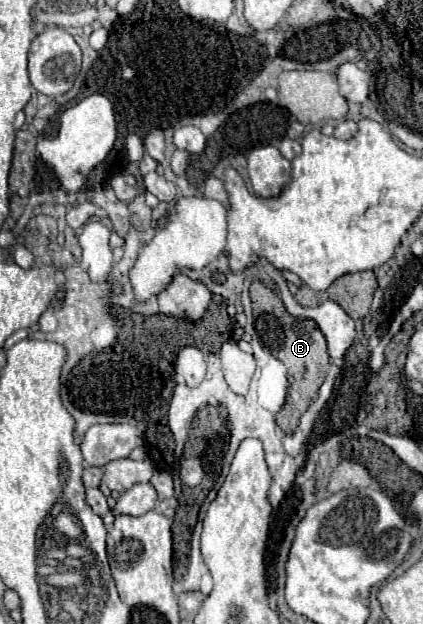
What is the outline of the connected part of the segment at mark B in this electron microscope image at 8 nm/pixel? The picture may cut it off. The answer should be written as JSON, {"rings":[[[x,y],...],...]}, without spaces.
{"rings":[[[255,280],[251,284],[251,300],[253,300],[255,328],[261,336],[261,340],[287,368],[289,392],[287,392],[287,400],[285,400],[283,410],[277,414],[277,424],[283,430],[283,434],[291,434],[297,428],[301,414],[317,398],[317,390],[319,390],[319,386],[323,384],[323,380],[327,376],[329,354],[327,354],[325,336],[313,320],[291,316],[285,310],[281,296],[273,288],[265,286],[261,280]]]}

